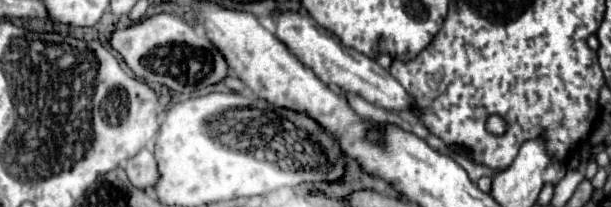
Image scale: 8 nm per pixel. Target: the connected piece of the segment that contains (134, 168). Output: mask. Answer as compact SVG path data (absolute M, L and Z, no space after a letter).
M142 149L138 155L128 159L124 163L124 171L130 179L130 183L138 189L152 187L158 181L158 169L156 169L156 159L150 149Z

